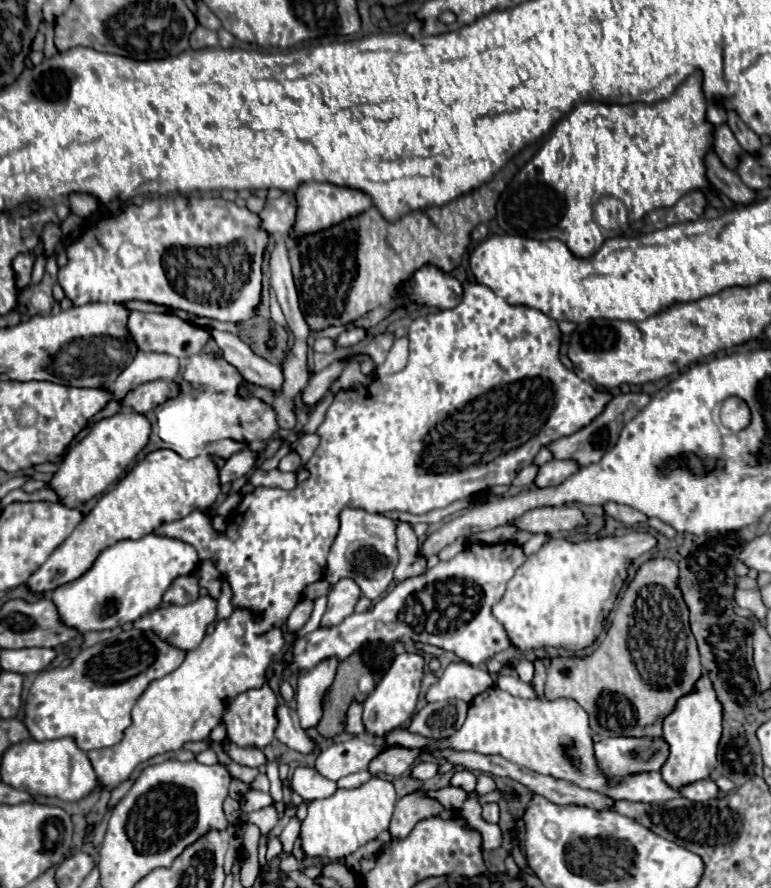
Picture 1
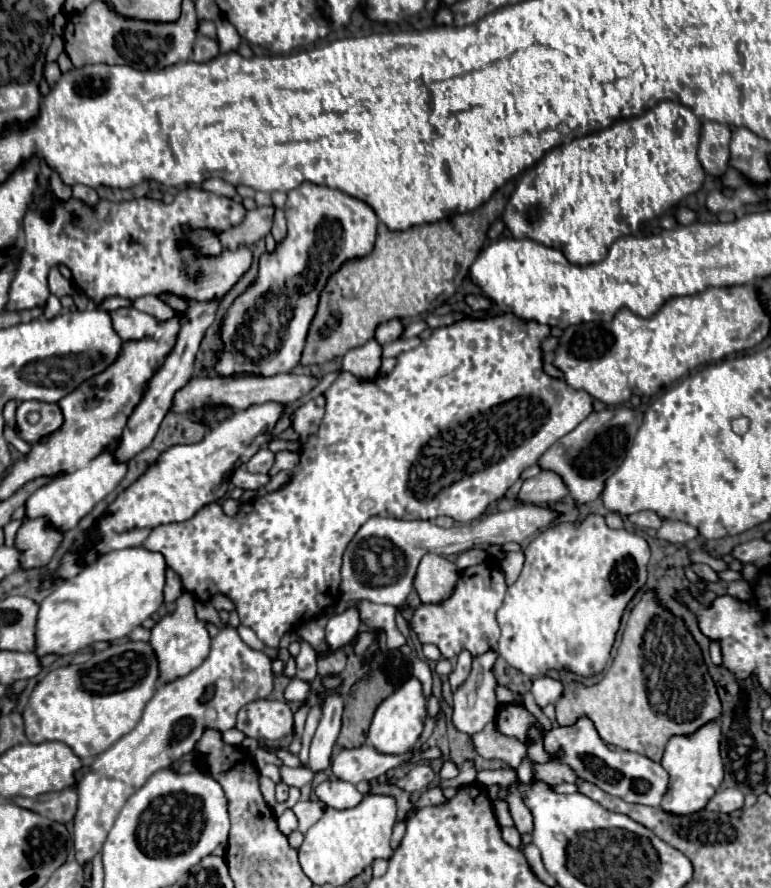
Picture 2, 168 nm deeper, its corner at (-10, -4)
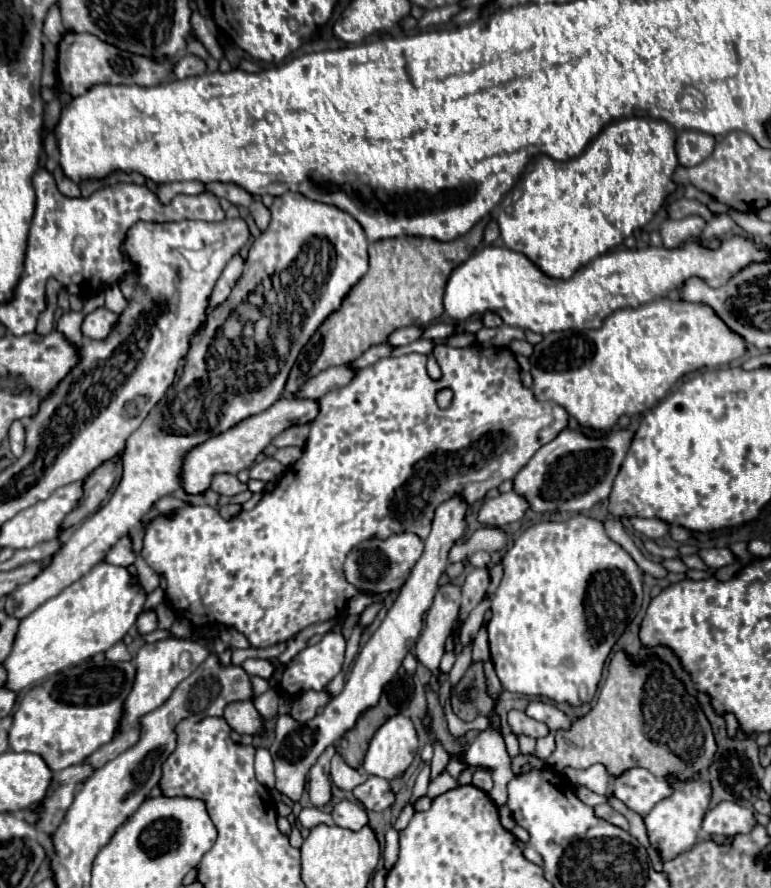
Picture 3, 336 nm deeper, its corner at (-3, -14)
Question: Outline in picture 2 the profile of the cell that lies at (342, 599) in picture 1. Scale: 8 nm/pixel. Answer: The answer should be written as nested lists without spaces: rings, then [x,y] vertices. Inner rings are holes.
[[[350,607],[344,613],[330,617],[326,625],[326,639],[324,639],[328,653],[334,653],[344,645],[348,645],[356,637],[358,627],[360,627],[360,613],[356,607]]]

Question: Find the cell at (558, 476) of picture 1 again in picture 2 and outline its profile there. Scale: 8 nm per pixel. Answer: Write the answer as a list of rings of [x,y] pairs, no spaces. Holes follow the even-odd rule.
[[[540,471],[536,477],[526,479],[522,483],[518,499],[522,503],[540,505],[540,503],[556,503],[556,501],[564,499],[566,495],[568,495],[568,489],[556,473]]]

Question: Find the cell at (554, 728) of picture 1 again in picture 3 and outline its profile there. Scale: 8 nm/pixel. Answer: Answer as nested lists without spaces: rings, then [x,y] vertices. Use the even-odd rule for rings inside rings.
[[[631,767],[621,775],[609,775],[609,789],[613,797],[623,801],[641,817],[645,817],[655,803],[671,795],[671,787],[665,779],[657,779],[641,767]]]

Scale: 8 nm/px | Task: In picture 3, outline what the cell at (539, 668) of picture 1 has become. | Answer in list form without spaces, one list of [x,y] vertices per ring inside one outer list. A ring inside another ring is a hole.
[[[549,731],[545,737],[541,737],[541,739],[537,739],[537,749],[535,749],[535,755],[539,757],[539,759],[547,759],[551,753],[553,753],[553,749],[555,749],[555,741],[553,741],[553,731]]]

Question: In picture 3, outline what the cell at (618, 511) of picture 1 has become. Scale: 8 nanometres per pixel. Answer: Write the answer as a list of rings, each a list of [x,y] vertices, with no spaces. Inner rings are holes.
[[[633,519],[633,529],[643,533],[649,539],[661,539],[669,533],[669,523],[663,523],[661,519]]]

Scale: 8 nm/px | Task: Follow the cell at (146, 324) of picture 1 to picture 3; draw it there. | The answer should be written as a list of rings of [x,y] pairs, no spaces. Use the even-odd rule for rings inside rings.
[[[101,307],[101,309],[95,309],[93,313],[89,313],[83,321],[83,335],[87,339],[95,339],[95,341],[101,341],[101,339],[107,339],[107,335],[115,329],[119,321],[119,315]]]

